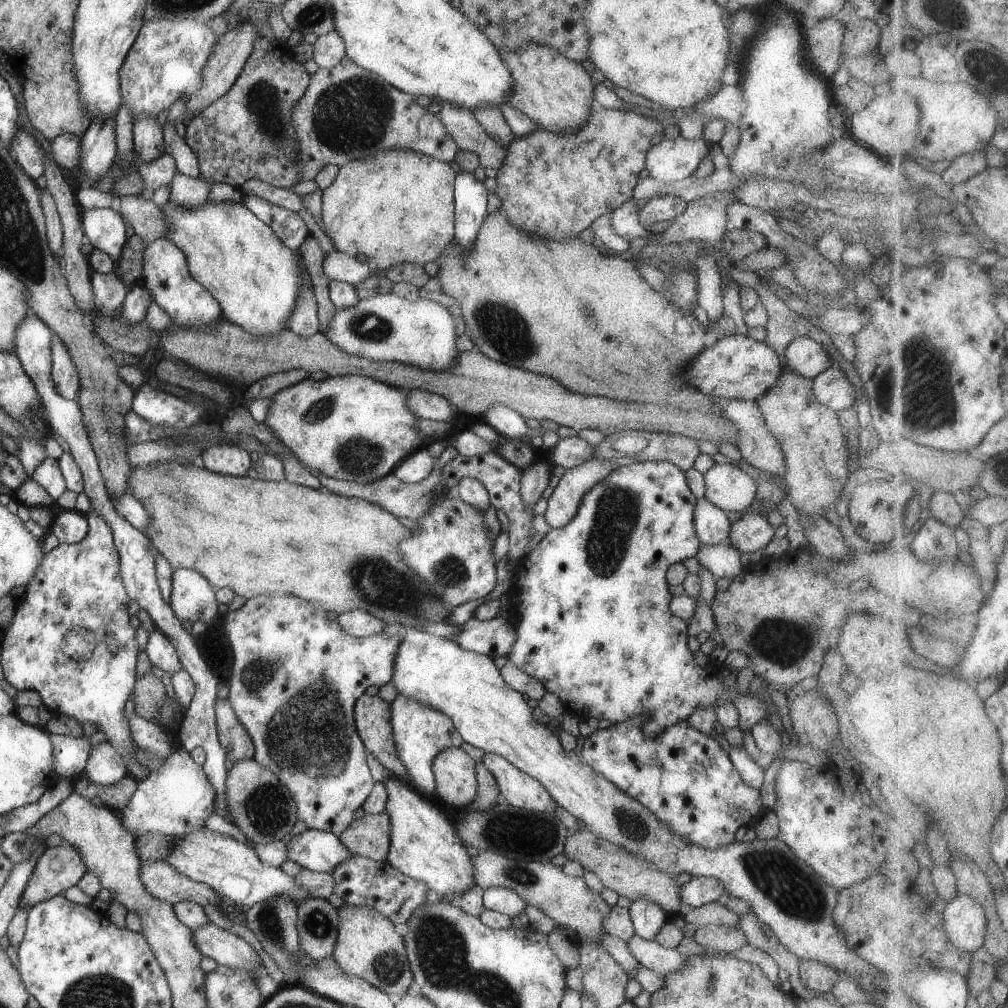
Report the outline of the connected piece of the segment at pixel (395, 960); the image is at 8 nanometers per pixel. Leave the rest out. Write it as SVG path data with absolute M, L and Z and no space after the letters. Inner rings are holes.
M345 904L338 909L338 936L331 963L341 968L344 975L366 980L368 984L378 988L385 994L404 996L414 988L412 970L406 956L404 940L395 931L395 925L390 923L374 908L368 906L351 906Z

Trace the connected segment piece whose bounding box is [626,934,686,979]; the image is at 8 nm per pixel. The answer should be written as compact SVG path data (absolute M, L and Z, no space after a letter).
M634 934L626 942L638 963L663 979L672 972L678 972L678 968L686 964L684 954L680 954L676 949L666 949L653 940L642 940Z

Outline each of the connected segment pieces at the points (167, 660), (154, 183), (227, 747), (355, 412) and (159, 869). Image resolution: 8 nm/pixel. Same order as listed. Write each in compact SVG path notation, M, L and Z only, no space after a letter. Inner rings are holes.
M154 629L150 634L145 651L152 666L156 666L164 672L176 674L178 670L183 669L176 648L159 629Z
M167 153L162 154L160 158L152 160L152 162L140 163L139 166L135 169L142 180L144 180L144 192L145 195L150 192L154 193L154 190L158 189L164 185L170 185L174 174L179 172L177 170L175 159Z
M227 698L217 700L215 705L215 716L218 740L226 758L232 762L250 760L254 757L254 744L250 734L244 730L244 726L234 716L232 704Z
M363 375L327 377L322 382L306 378L272 397L265 424L312 472L338 481L369 484L391 474L398 462L424 443L425 439L416 428L416 420L420 418L408 408L406 400L408 391Z
M166 860L141 862L140 880L148 894L172 906L178 902L191 901L199 906L219 904L222 901L210 886L191 880L173 868Z

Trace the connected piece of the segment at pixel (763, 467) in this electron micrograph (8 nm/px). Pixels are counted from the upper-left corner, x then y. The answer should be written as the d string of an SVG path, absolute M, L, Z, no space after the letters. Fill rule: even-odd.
M726 399L717 400L717 405L714 406L716 410L720 410L724 417L727 417L732 424L736 424L738 428L738 442L736 445L742 453L744 461L753 467L756 467L761 472L768 472L769 474L784 477L786 474L786 462L780 442L766 428L764 416L760 412L760 408L753 400L736 400Z

